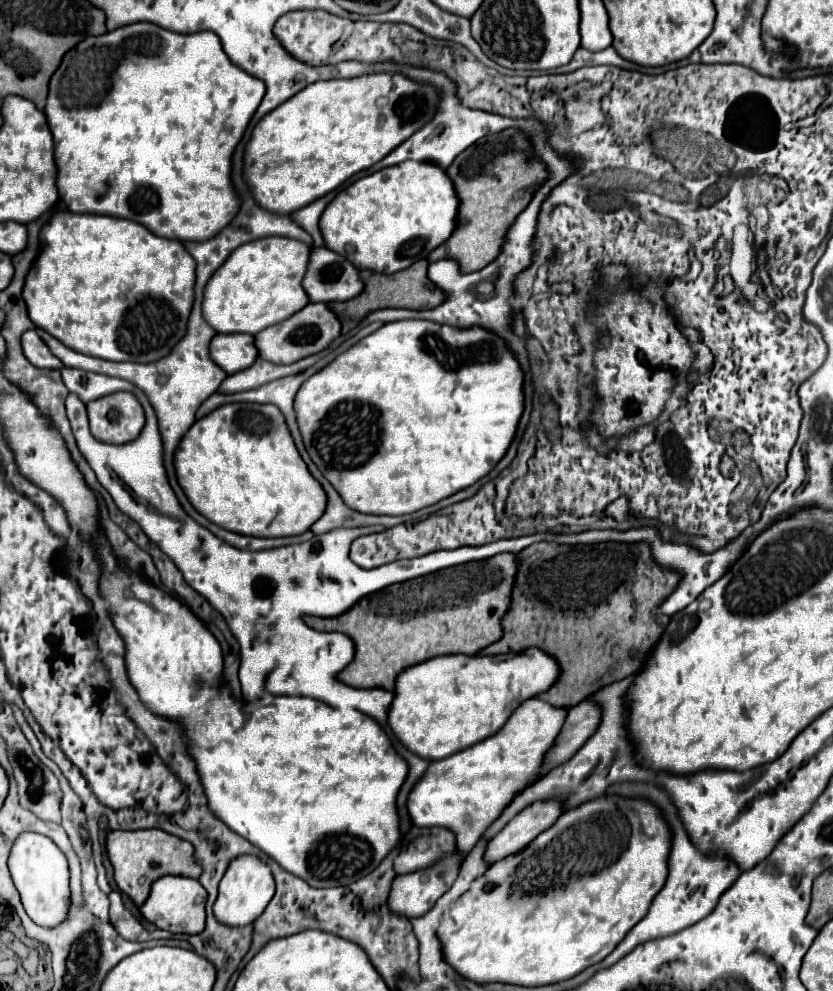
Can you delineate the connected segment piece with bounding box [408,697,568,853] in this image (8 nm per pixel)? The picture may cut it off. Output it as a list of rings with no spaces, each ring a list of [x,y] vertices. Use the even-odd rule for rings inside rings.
[[[528,699],[524,701],[512,717],[506,721],[506,725],[492,735],[490,739],[484,739],[482,743],[476,743],[462,753],[454,753],[448,759],[432,761],[424,777],[418,781],[418,785],[408,795],[408,813],[418,827],[446,827],[456,837],[456,847],[460,853],[470,853],[474,843],[484,835],[484,831],[502,815],[502,811],[510,805],[510,801],[520,795],[526,787],[530,787],[542,771],[544,755],[554,745],[564,719],[568,711],[564,707],[552,707],[550,703],[542,699]]]

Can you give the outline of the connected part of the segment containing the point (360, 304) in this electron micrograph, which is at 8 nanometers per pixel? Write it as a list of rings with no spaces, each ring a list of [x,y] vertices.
[[[426,259],[416,261],[414,265],[410,265],[408,269],[400,271],[400,273],[392,273],[392,275],[384,275],[384,273],[374,273],[374,271],[362,271],[360,277],[364,281],[364,291],[350,299],[350,301],[342,301],[342,303],[330,303],[330,309],[338,315],[340,323],[342,323],[342,333],[348,333],[350,329],[358,327],[358,323],[372,311],[376,309],[386,309],[386,307],[402,307],[402,309],[434,309],[436,305],[446,301],[446,295],[440,287],[436,287],[428,275],[426,275]]]

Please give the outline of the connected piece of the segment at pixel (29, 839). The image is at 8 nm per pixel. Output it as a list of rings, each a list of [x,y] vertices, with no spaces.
[[[22,833],[12,847],[8,867],[14,885],[22,897],[28,917],[40,927],[58,927],[68,919],[70,909],[70,869],[66,855],[54,845],[52,839],[38,833]]]

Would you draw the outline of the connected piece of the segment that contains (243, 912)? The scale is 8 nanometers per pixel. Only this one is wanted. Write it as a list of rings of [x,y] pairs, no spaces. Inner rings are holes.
[[[240,855],[230,861],[220,881],[220,893],[214,903],[214,915],[220,923],[250,925],[266,909],[272,895],[274,895],[274,877],[270,867],[254,855]]]

